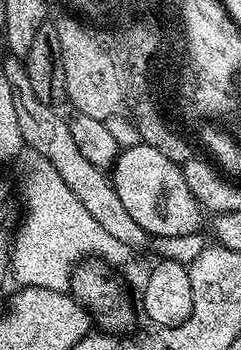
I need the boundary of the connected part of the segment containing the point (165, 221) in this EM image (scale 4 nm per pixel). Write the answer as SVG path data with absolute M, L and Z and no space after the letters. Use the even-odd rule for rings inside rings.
M140 142L122 149L109 175L117 190L117 198L125 202L125 210L129 210L133 222L137 222L148 237L191 236L202 226L205 210L197 198L193 198L193 190L189 190L189 182L185 182L182 167L152 146Z

